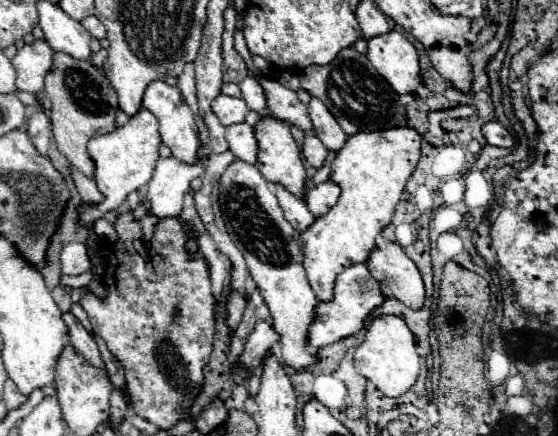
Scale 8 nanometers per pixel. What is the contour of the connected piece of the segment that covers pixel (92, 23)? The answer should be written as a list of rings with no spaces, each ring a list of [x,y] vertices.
[[[88,16],[88,18],[84,18],[82,20],[82,26],[94,36],[94,38],[104,38],[106,36],[106,28],[104,28],[104,24],[96,18],[96,16]]]

